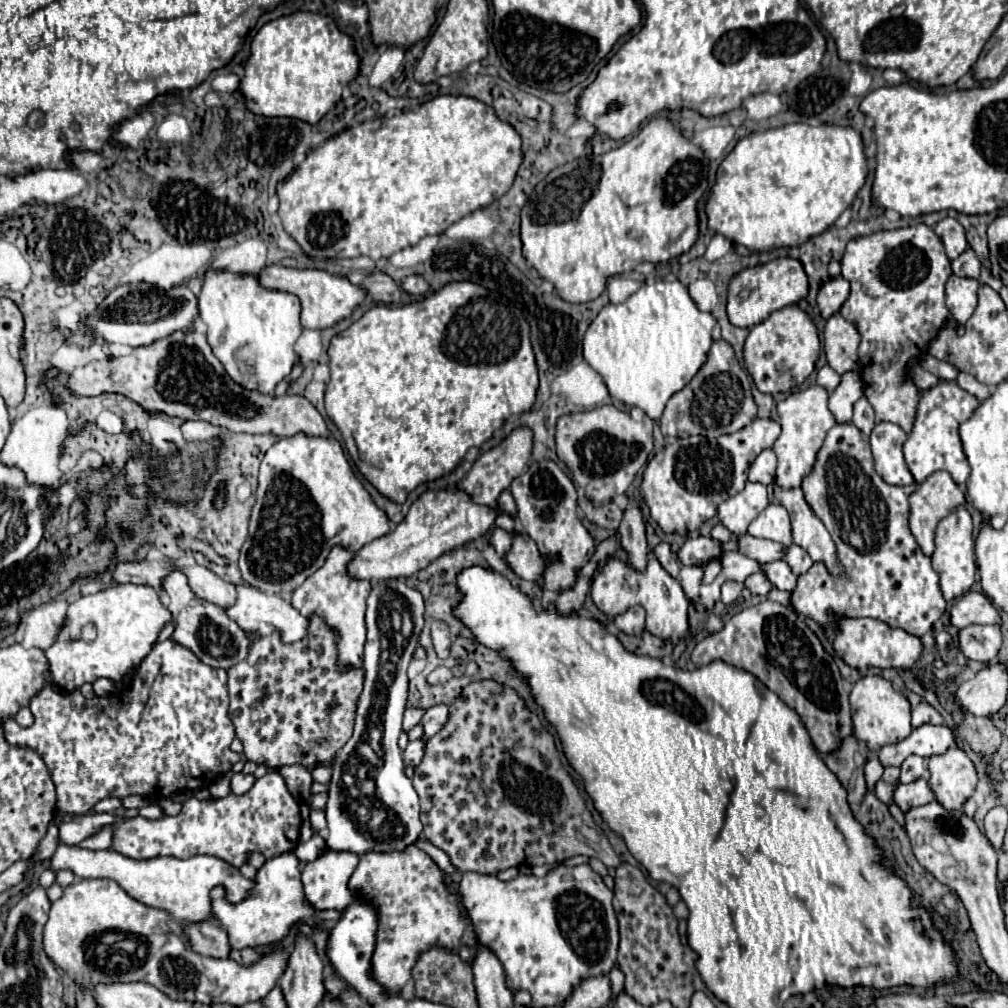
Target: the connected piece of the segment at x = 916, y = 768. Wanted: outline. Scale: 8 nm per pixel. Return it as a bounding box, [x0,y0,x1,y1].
[900,756,930,784]

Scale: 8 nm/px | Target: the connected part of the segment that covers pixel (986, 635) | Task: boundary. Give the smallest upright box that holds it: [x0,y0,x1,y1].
[958,626,1002,662]

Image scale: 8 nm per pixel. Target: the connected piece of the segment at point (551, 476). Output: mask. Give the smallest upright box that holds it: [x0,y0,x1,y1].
[510,460,594,592]

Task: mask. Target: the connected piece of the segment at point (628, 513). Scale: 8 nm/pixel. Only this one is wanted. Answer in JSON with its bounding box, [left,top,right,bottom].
[618,496,648,570]

